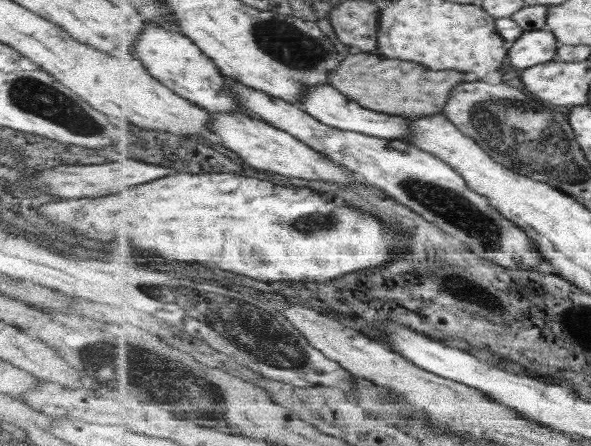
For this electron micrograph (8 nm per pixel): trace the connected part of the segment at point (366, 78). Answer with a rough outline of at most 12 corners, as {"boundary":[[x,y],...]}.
{"boundary":[[362,52],[332,86],[370,110],[444,112],[466,74]]}

